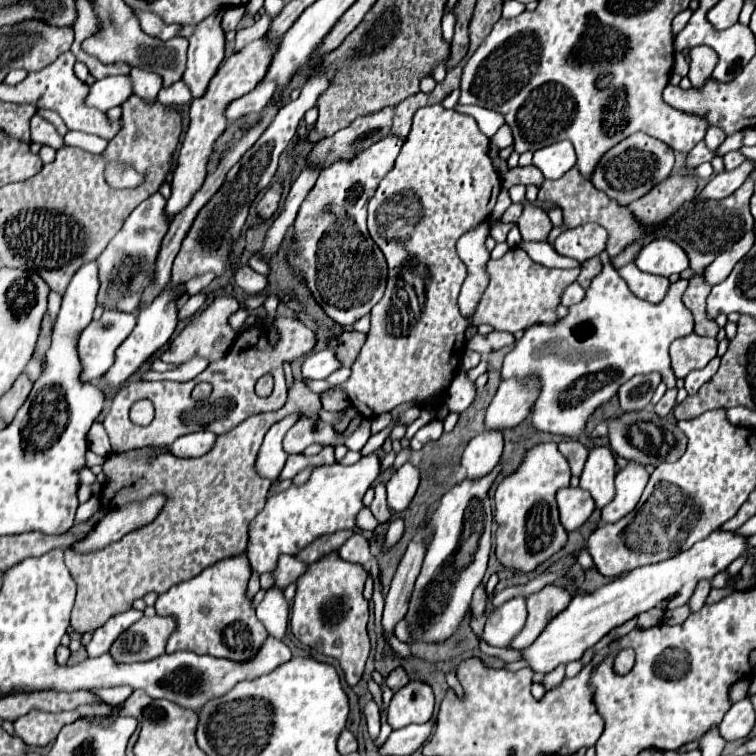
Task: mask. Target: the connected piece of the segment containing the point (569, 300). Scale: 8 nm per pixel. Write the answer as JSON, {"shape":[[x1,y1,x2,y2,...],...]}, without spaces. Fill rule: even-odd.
{"shape":[[573,282,565,288,563,296,561,296,561,304,563,306,571,306,575,302,579,302,579,298,583,298,583,288,579,286,579,282]]}

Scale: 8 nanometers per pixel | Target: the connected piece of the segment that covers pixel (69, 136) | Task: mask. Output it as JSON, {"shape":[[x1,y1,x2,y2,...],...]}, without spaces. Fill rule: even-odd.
{"shape":[[69,130,65,134,65,144,67,146,77,146,77,148,83,148,87,152,103,152,105,146,107,146,107,140,99,138,99,136,93,136,93,134,85,134,85,132,75,132,75,130]]}

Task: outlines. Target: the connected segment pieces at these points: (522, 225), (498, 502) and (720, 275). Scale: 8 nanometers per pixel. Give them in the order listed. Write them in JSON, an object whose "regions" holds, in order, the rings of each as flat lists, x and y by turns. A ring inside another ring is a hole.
{"regions":[[[525,202,525,210,517,222,523,240,547,240,551,226,551,220,547,212,531,202]],[[541,442,531,446,519,468,499,482,495,490,495,554,505,568,533,572,567,544,569,534,561,526,555,494,559,488,569,486,569,478,569,462,557,450,557,444]],[[747,232,739,242,735,242,729,250,721,252,705,270,703,270,703,280,711,286,723,282,727,278,727,274,731,274,733,266,751,250,751,246,755,244,753,232]]]}

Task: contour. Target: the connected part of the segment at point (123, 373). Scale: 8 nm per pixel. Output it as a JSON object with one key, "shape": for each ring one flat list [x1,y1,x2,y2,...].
{"shape":[[167,286,167,290,163,290,161,298,155,298,155,302,151,306,147,306,147,310,143,310,143,314,137,316,137,326,133,328,133,332,125,338,125,342,115,350,115,362,113,366,103,374,105,382,109,388,119,388,123,386,157,350,161,350,173,330,177,326,177,310,175,310,175,298,171,294,171,286]]}

